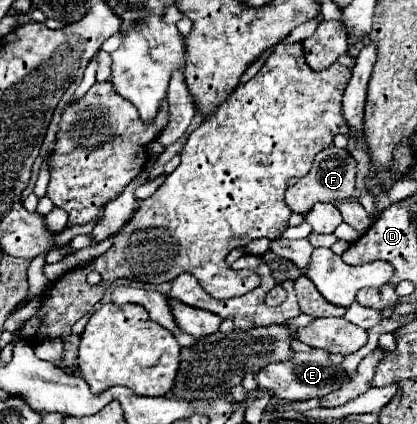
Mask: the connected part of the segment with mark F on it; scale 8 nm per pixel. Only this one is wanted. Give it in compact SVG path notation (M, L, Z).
M330 145L328 149L320 151L314 159L314 165L308 175L304 175L298 183L288 187L284 201L292 213L306 215L316 203L338 203L346 201L354 193L354 177L356 177L356 161L346 149L338 149Z

